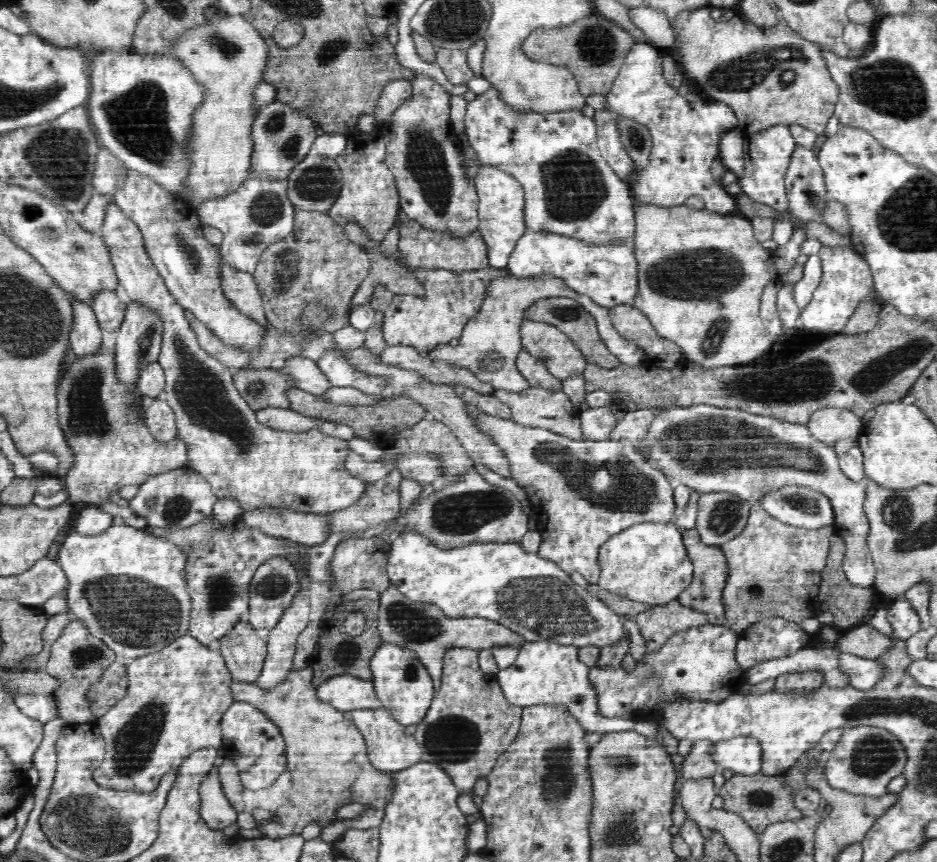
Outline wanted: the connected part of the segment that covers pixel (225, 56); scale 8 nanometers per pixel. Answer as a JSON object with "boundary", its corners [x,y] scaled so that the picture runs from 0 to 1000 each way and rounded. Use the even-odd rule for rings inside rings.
{"boundary":[[[240,17],[233,24],[220,23],[220,28],[208,29],[207,32],[201,32],[199,37],[194,37],[187,44],[187,53],[182,59],[188,67],[193,70],[193,73],[206,85],[207,90],[217,100],[217,115],[216,118],[207,126],[205,133],[205,146],[203,155],[200,158],[199,167],[201,171],[201,181],[203,187],[201,204],[199,205],[199,218],[194,223],[188,224],[196,232],[200,232],[205,237],[207,241],[211,240],[211,237],[216,237],[218,232],[228,227],[243,227],[250,224],[259,210],[267,203],[268,179],[270,175],[270,162],[268,157],[269,144],[274,133],[268,132],[268,122],[271,121],[271,100],[277,97],[281,94],[280,84],[284,81],[284,72],[286,65],[286,57],[284,49],[280,45],[280,42],[275,39],[275,36],[265,26],[258,17]]]}

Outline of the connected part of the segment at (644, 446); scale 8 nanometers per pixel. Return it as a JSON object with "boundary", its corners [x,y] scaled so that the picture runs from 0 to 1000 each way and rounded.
{"boundary":[[[761,470],[719,471],[709,473],[708,478],[699,484],[692,505],[683,516],[681,526],[696,536],[717,560],[731,561],[747,572],[778,571],[798,581],[808,582],[831,566],[852,563],[880,573],[889,586],[890,619],[902,626],[899,658],[903,671],[909,677],[924,682],[933,677],[935,660],[925,630],[928,610],[921,590],[925,559],[907,557],[895,541],[894,527],[889,516],[869,508],[862,494],[844,492],[824,483],[807,483],[779,473],[765,473]]]}

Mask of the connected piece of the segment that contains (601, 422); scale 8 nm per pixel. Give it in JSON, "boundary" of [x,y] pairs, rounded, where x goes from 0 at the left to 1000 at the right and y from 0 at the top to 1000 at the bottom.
{"boundary":[[[630,472],[624,478],[619,478],[619,483],[623,509],[640,512],[653,508],[660,491],[650,472]]]}

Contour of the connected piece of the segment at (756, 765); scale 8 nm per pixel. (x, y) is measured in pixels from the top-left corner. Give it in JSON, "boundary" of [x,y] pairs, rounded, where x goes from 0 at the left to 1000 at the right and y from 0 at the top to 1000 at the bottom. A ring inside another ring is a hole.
{"boundary":[[[797,854],[761,862],[758,879],[768,893],[778,891],[785,899],[805,899],[813,893],[813,867],[807,857]]]}

